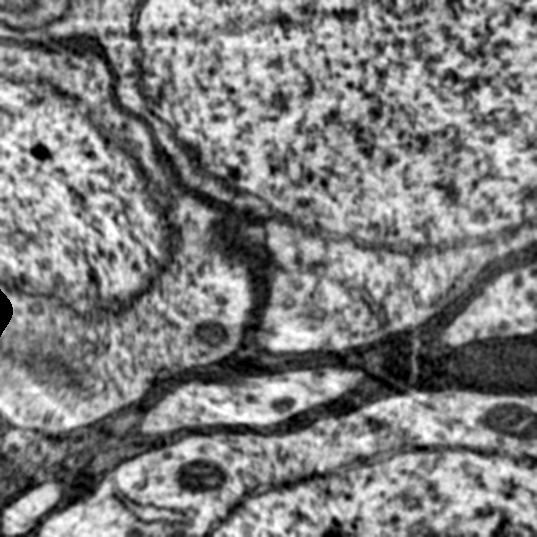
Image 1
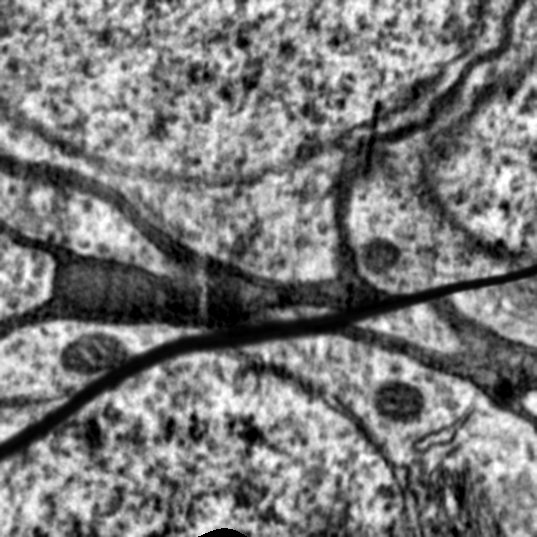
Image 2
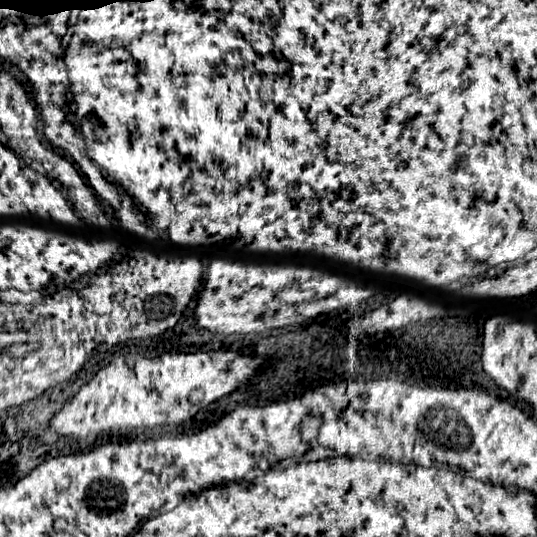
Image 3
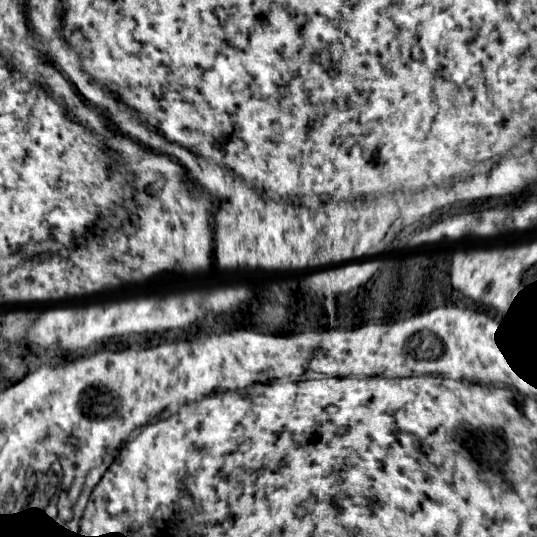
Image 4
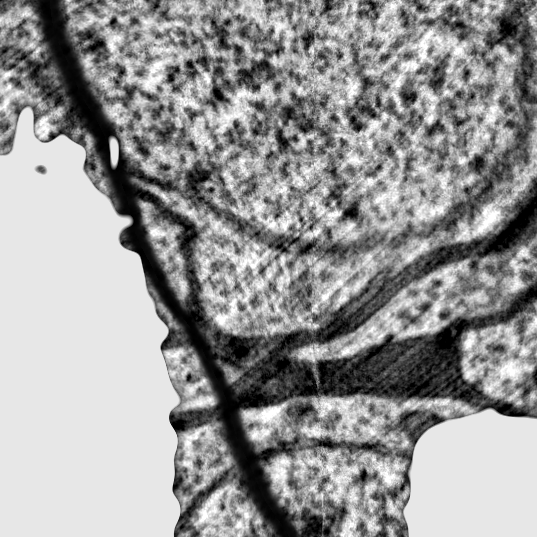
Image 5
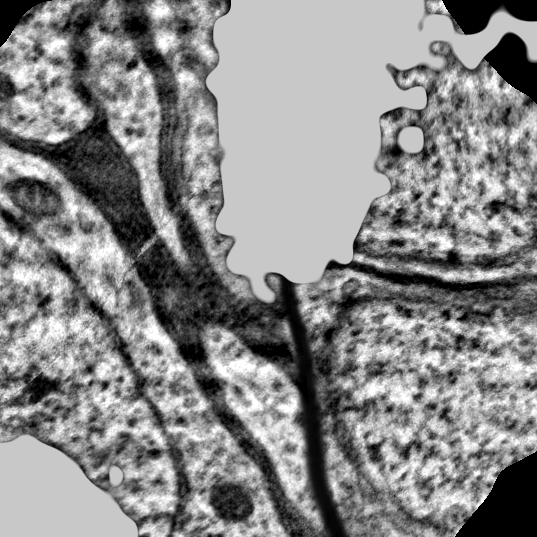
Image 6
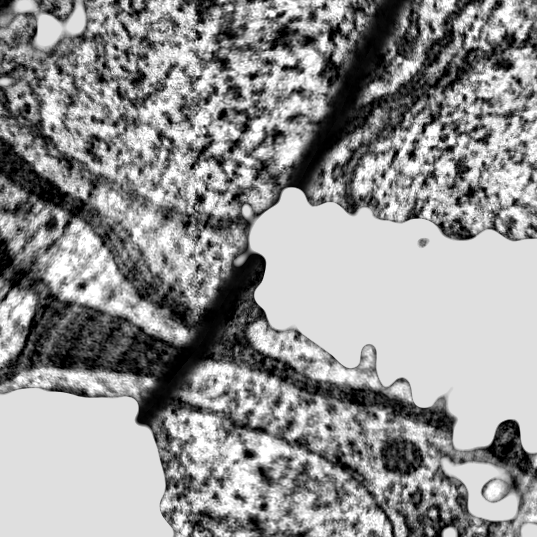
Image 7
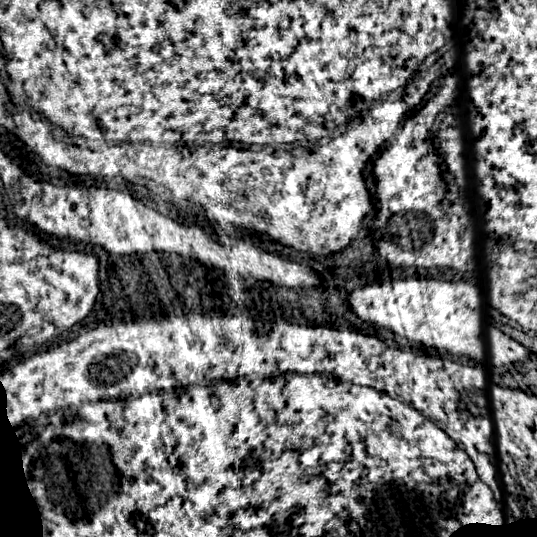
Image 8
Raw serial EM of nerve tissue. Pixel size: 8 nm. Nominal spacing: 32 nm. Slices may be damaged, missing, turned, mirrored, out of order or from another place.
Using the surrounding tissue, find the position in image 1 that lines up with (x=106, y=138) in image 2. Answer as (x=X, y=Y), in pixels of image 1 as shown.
(x=501, y=206)

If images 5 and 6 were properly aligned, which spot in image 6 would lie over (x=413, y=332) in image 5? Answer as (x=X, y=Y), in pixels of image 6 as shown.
(x=121, y=140)

